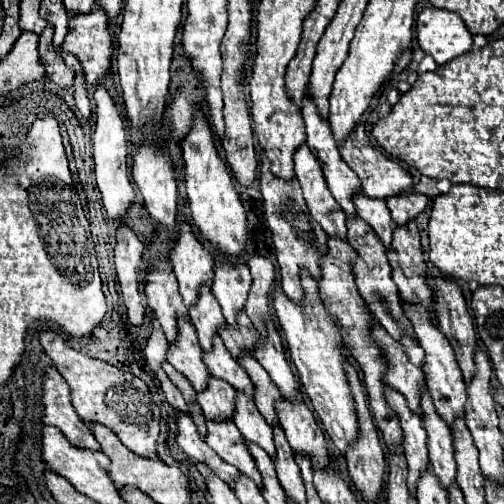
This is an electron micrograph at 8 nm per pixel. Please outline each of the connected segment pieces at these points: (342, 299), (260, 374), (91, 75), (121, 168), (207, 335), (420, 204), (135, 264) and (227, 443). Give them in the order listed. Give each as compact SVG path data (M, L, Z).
M327 237L327 255L323 255L319 259L319 267L321 267L321 281L319 281L319 299L323 301L323 305L327 307L327 313L331 315L331 319L339 325L341 329L341 337L343 343L347 343L351 357L355 357L355 361L359 363L363 377L365 377L365 389L367 389L367 399L369 399L369 407L371 413L377 421L377 427L381 429L385 443L391 445L395 443L397 447L401 447L401 429L399 429L399 421L393 413L393 409L387 405L385 397L383 397L383 371L385 371L385 361L383 361L383 353L381 349L367 337L367 311L363 307L363 299L359 295L359 291L355 289L355 277L351 277L351 263L355 257L355 249L351 245L347 245L347 241L339 239L339 237Z
M241 353L239 355L239 365L247 371L253 387L255 387L255 405L259 409L259 413L265 417L267 423L277 423L277 413L275 413L275 401L281 399L281 393L277 389L277 385L271 381L271 377L267 375L267 371L257 363L257 359L249 353Z
M101 7L89 13L75 13L69 19L63 51L71 51L79 57L87 83L95 85L95 81L103 81L113 55L113 33L107 13Z
M105 83L97 85L95 89L95 133L93 133L93 159L95 159L95 175L97 175L97 187L103 195L103 205L111 219L121 219L129 205L133 203L135 191L133 183L129 181L127 173L127 137L125 137L125 123L123 117L111 99L111 93Z
M209 287L199 289L199 301L189 307L189 319L195 325L199 343L203 349L211 349L211 339L217 335L219 325L223 325L223 313L219 309L219 303L211 295Z
M415 189L397 193L395 197L387 199L387 207L391 211L391 217L397 225L405 225L407 221L415 219L425 207L427 207L427 197Z
M121 223L117 229L115 265L117 265L117 279L121 285L123 301L129 311L129 321L133 325L141 325L145 319L145 305L139 293L139 273L143 267L141 253L143 253L143 243L137 239L131 227Z
M207 421L205 443L223 461L235 465L241 473L245 473L259 485L259 471L255 469L255 461L251 461L251 453L247 453L247 445L243 445L243 441L245 439L239 433L239 429L235 429L233 421Z

